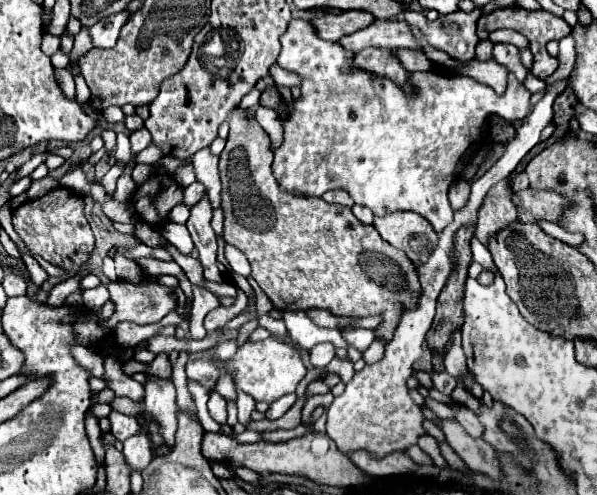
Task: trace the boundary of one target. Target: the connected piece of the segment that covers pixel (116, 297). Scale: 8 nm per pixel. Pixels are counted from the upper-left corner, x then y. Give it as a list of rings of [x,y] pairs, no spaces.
[[[144,276],[144,282],[130,284],[124,280],[108,282],[110,300],[115,304],[108,328],[126,320],[134,324],[160,322],[170,310],[176,308],[176,300],[170,296],[170,288],[160,286],[154,276]]]

